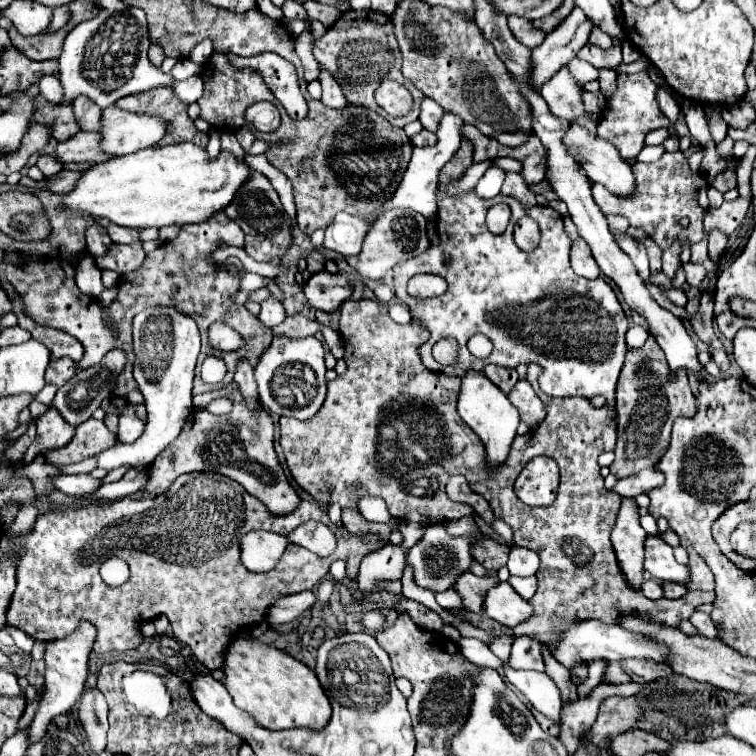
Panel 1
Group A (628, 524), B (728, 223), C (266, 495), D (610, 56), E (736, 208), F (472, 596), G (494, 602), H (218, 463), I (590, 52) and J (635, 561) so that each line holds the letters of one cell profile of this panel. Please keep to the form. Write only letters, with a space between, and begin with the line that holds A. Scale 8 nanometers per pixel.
A J
B E
C H
D I
F
G

